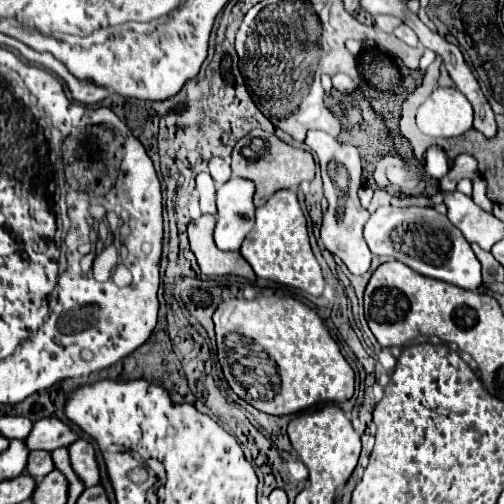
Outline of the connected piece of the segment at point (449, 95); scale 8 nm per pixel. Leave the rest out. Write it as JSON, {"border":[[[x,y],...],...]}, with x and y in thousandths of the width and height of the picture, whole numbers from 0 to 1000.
{"border":[[[867,173],[827,220],[827,248],[855,272],[907,272],[935,256],[935,204],[903,173]]]}

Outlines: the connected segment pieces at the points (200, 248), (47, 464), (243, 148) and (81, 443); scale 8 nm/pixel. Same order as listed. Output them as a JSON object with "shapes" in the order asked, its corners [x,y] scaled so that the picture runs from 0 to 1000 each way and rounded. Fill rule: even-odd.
{"shapes":[[[[399,427],[395,435],[379,438],[371,450],[379,498],[391,510],[399,542],[423,546],[423,550],[470,546],[470,550],[506,558],[506,542],[478,502],[446,502],[427,490],[423,482],[427,442],[431,442],[427,427]]],[[[62,895],[58,903],[58,919],[54,919],[54,938],[81,954],[89,942],[97,942],[101,935],[109,931],[109,919],[105,919],[105,907],[97,895]]],[[[506,256],[494,268],[486,268],[482,276],[474,276],[462,292],[458,312],[462,312],[462,319],[458,319],[462,347],[498,355],[506,363],[506,371],[510,371],[506,407],[510,411],[526,407],[530,395],[546,379],[593,371],[601,359],[621,359],[621,351],[625,351],[625,319],[613,300],[585,296],[585,292],[562,284],[558,276],[550,276],[546,268],[518,260],[518,256]]],[[[157,871],[145,883],[137,883],[141,895],[141,919],[149,927],[149,938],[169,954],[173,966],[185,966],[196,958],[196,919],[188,907],[188,887],[173,871]]]]}

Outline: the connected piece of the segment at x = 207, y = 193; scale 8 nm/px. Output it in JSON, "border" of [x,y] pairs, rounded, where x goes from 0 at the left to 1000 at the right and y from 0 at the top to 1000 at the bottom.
{"border":[[[395,343],[387,359],[391,359],[395,395],[399,395],[399,419],[403,423],[431,423],[431,411],[427,411],[427,371],[423,371],[419,347],[415,343]]]}

